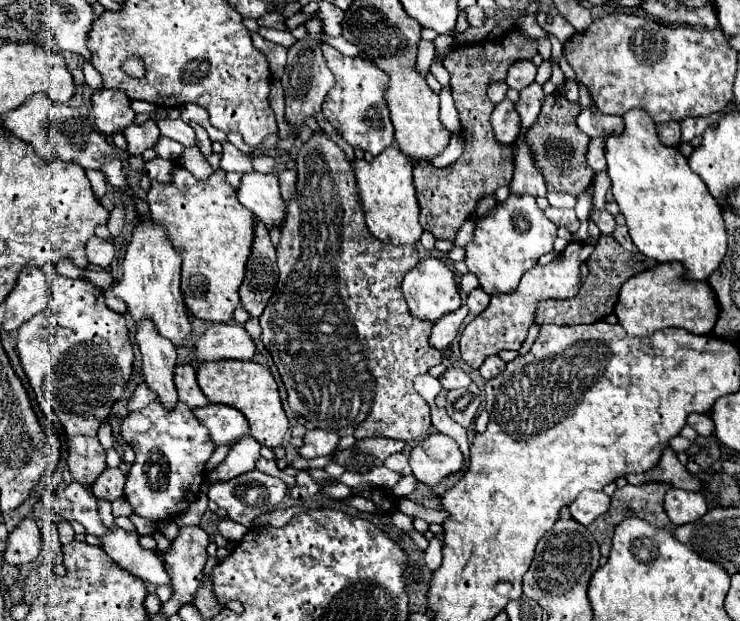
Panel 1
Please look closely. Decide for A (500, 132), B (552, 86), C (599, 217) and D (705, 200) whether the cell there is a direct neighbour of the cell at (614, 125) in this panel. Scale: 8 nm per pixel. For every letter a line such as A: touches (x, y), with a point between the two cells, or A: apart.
A: apart
B: apart
C: apart
D: touches (623, 129)

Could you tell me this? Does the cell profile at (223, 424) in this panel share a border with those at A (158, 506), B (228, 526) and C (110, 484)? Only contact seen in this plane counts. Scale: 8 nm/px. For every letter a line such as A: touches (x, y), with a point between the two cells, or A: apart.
A: touches (205, 426)
B: apart
C: apart

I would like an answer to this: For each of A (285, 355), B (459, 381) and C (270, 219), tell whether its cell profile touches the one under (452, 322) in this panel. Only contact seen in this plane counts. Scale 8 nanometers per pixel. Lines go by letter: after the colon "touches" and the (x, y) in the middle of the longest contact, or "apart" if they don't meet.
A: touches (430, 344)
B: apart
C: apart

